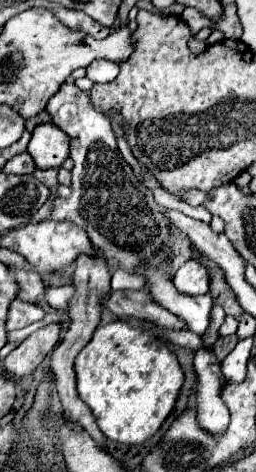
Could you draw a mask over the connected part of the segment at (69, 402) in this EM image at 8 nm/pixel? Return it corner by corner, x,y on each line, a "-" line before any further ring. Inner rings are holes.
97,252
97,256
91,258
91,254
79,254
79,258
75,260
75,274
73,274
73,280
75,280
75,288
77,288
77,294
73,296
73,300
69,302
69,312
71,312
71,326
69,330
65,332
61,344
53,350
53,356
51,356
51,370
55,374
55,380
57,380
57,394
59,394
59,400
61,400
61,406
63,406
63,416
67,422
75,424
77,428
85,430
95,442
99,448
107,448
105,444
105,436
101,434
101,430
97,428
97,422
91,414
91,410
81,402
79,394
77,394
77,388
75,388
75,370
73,370
73,362
75,362
75,356
85,348
85,344
91,340
97,324
99,324
99,316
101,316
101,296
105,292
111,290
109,282
111,282
111,268
107,264
107,260

